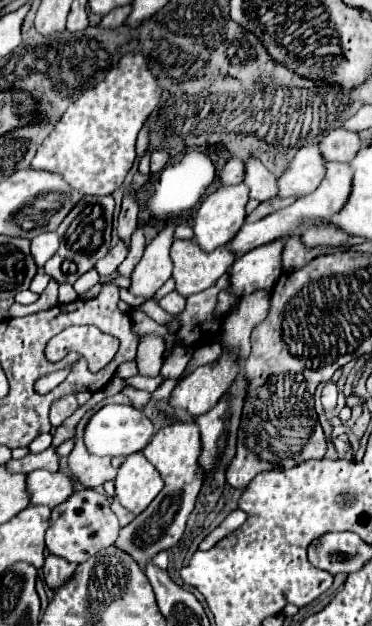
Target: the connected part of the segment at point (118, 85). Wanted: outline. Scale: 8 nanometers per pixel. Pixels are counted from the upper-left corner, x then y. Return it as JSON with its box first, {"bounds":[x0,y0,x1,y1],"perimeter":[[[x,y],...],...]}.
{"bounds":[32,52,164,196],"perimeter":[[[126,52],[118,60],[118,64],[106,72],[104,80],[100,80],[94,88],[88,88],[80,98],[76,98],[68,106],[68,110],[62,114],[60,122],[54,126],[54,130],[48,134],[48,138],[38,148],[38,152],[32,160],[32,168],[62,174],[72,188],[82,190],[84,194],[110,196],[116,188],[120,188],[128,170],[132,168],[132,164],[136,160],[138,132],[140,132],[142,124],[146,122],[146,118],[150,116],[150,112],[154,112],[156,106],[160,104],[162,92],[164,92],[164,88],[160,86],[160,82],[148,68],[146,56],[142,52]]]}

